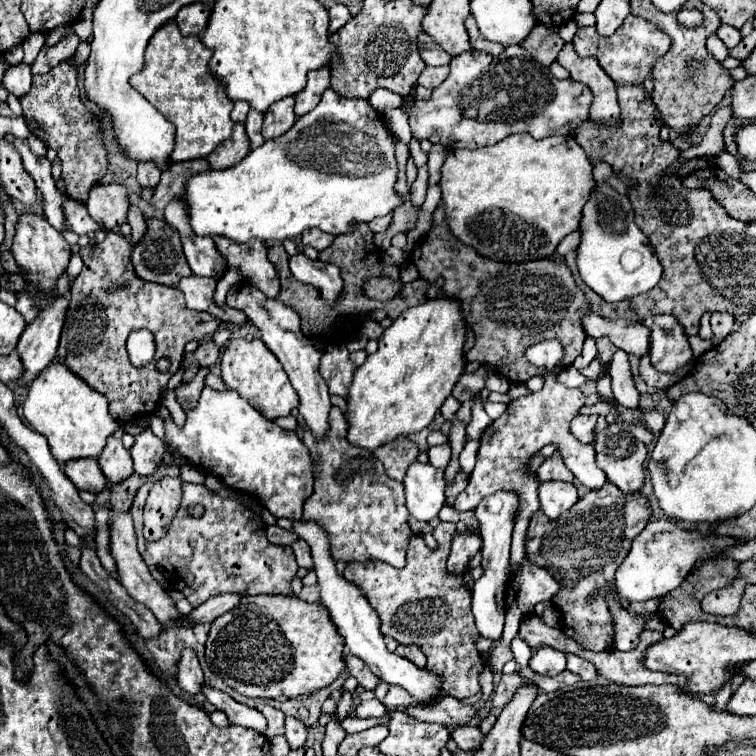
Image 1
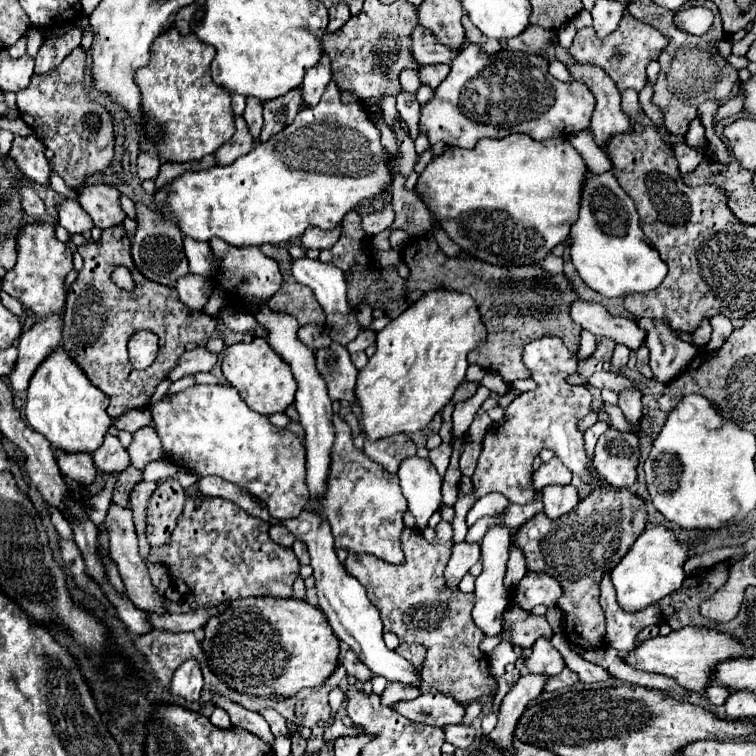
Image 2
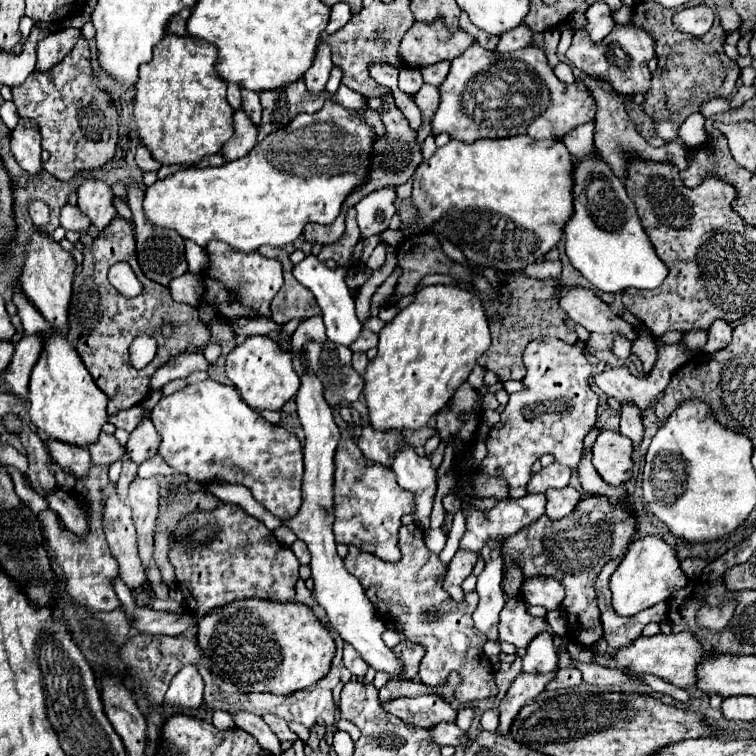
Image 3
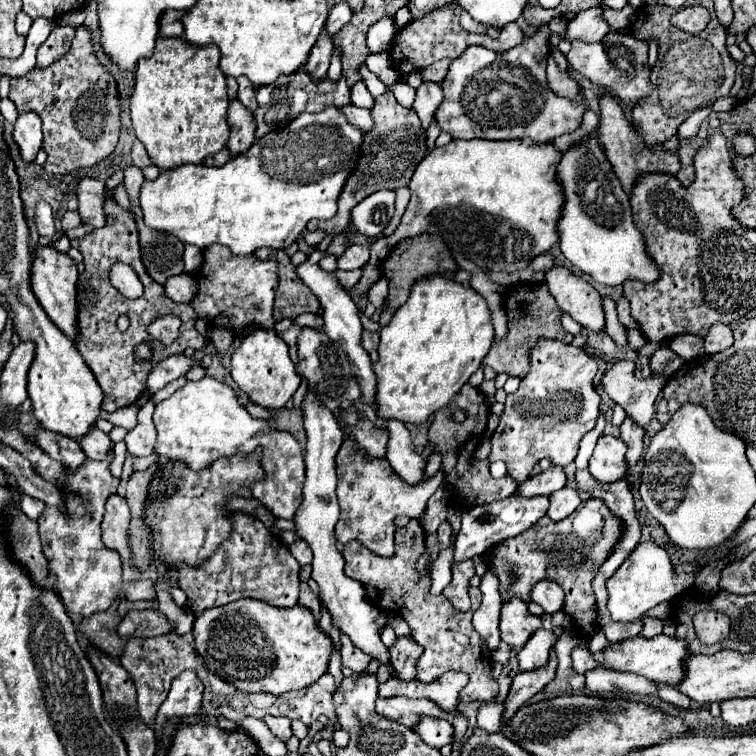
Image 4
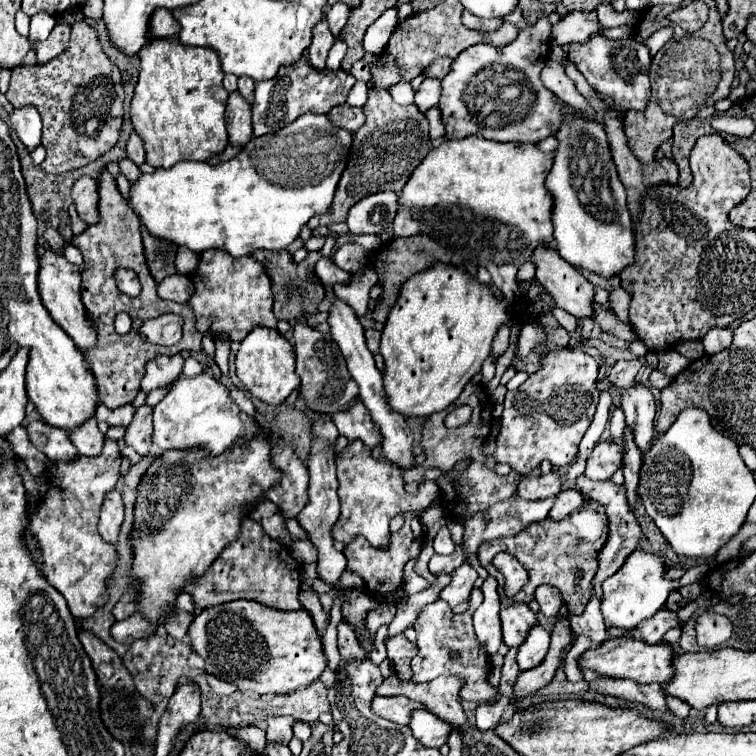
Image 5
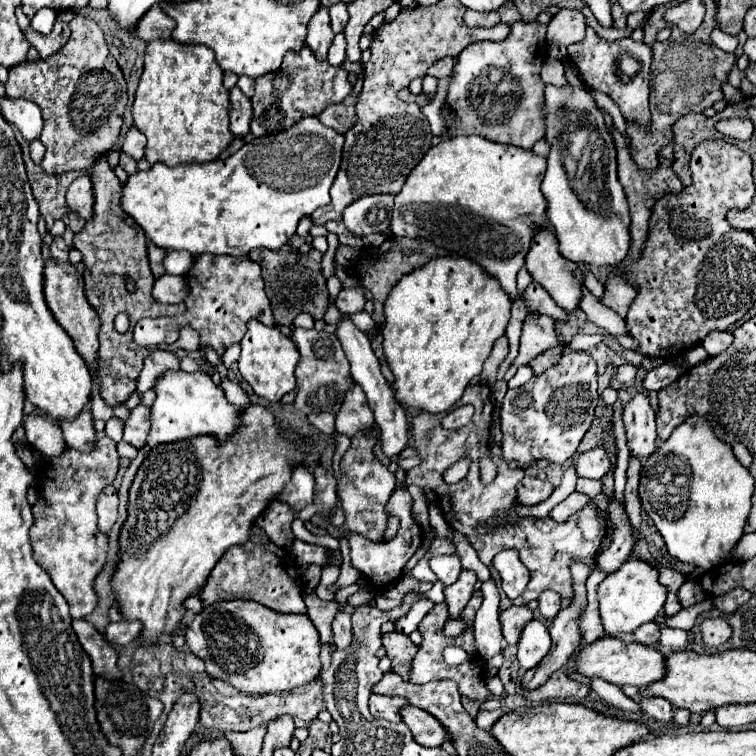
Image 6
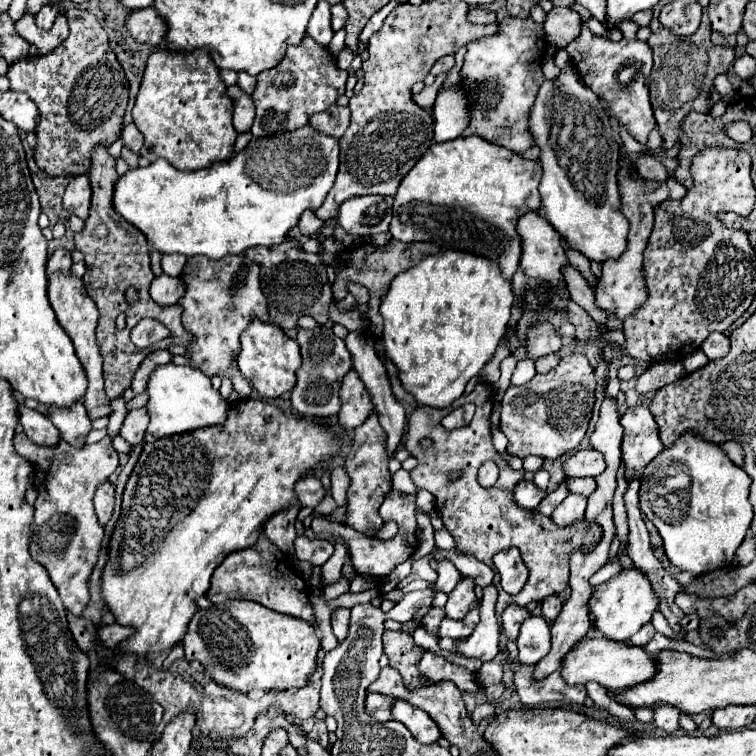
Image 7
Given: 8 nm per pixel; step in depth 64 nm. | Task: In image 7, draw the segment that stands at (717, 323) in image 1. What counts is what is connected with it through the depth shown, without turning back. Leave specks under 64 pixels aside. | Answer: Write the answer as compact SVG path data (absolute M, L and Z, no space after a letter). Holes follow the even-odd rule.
M712 332L704 342L702 342L702 350L706 352L706 356L710 360L718 360L722 356L728 354L730 350L730 338L726 334L718 334L718 332Z

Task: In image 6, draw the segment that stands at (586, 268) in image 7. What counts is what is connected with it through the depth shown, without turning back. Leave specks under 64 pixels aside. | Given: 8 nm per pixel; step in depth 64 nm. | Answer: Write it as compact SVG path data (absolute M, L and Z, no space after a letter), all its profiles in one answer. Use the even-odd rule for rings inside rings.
M583 270L582 274L584 276L585 286L588 288L588 290L590 290L590 292L597 299L601 299L604 294L604 286L599 282L597 278L594 277L591 272Z

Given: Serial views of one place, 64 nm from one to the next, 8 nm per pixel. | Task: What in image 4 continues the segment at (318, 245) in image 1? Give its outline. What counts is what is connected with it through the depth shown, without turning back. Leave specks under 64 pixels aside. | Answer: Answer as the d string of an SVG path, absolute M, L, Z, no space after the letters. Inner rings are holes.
M386 92L380 100L376 100L372 108L372 116L376 126L366 132L366 138L362 142L362 156L358 160L358 168L348 178L342 196L338 200L338 212L332 220L312 220L308 224L308 230L324 230L326 234L340 234L350 222L350 210L364 200L366 196L388 188L398 190L406 186L416 170L416 166L422 162L422 158L428 154L426 150L426 132L420 126L420 120L414 110L408 110L400 104L392 104L392 94Z

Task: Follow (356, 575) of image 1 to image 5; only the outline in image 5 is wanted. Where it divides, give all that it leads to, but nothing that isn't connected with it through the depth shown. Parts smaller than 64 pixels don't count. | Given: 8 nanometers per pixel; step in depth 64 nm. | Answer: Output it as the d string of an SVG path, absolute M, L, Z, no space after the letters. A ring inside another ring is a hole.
M406 514L404 516L404 526L392 534L392 540L390 540L390 550L378 550L378 548L372 548L364 538L354 538L348 548L344 548L344 556L348 560L348 570L352 570L354 574L358 574L364 584L366 584L366 592L374 598L374 600L384 600L388 598L390 594L394 594L402 582L404 582L404 572L402 568L406 566L408 560L414 560L418 558L422 546L424 546L424 528L422 528L422 522L418 516L410 516ZM476 588L476 606L470 606L470 610L464 614L454 614L444 600L436 600L422 608L414 624L416 636L418 636L416 644L420 648L420 652L412 660L414 682L428 682L442 674L454 674L454 676L466 678L466 684L462 686L460 692L462 700L484 704L498 698L498 688L490 686L488 682L488 672L490 672L488 654L484 650L480 652L480 642L472 628L472 614L480 604L482 604L482 592L480 588ZM452 654L458 654L458 656L452 656Z

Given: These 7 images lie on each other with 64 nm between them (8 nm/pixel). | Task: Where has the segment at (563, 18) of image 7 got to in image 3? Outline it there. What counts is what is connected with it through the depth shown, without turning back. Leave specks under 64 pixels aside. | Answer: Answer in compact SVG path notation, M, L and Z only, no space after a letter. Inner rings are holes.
M596 2L586 10L586 18L588 24L584 30L590 32L590 38L594 42L600 42L602 38L606 38L610 34L610 30L614 28L614 20L612 20L612 8L606 2Z

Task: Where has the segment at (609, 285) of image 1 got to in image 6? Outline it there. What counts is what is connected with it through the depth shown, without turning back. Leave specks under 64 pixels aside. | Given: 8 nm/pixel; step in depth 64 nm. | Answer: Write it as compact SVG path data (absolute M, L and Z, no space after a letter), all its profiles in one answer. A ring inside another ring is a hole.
M546 86L546 140L552 144L548 154L548 170L542 180L542 192L548 202L548 220L554 228L560 254L570 262L614 268L630 252L630 216L624 188L616 174L616 148L604 116L598 110L592 94L582 88Z

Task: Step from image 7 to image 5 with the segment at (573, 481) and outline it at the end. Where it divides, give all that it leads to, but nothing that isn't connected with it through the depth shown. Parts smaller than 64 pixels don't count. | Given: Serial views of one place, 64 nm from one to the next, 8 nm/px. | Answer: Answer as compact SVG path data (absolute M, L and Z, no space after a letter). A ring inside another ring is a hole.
M579 476L576 484L578 484L578 490L582 494L586 494L590 500L598 500L606 508L606 516L610 520L610 538L608 538L606 546L602 548L602 552L598 556L600 566L598 566L598 572L594 576L594 592L600 598L600 584L608 576L612 576L616 570L620 570L620 566L624 564L624 560L636 550L636 546L638 546L638 542L642 538L642 530L638 526L638 520L636 520L636 516L634 516L634 512L632 512L632 508L628 504L628 500L626 500L626 488L624 486L615 484L611 480L594 481L586 478L586 476Z

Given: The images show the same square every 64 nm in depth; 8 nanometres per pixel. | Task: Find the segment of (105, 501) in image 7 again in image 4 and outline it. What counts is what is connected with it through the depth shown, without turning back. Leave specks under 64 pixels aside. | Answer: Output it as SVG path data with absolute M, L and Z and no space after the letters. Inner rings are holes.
M112 494L106 502L106 514L102 520L102 542L120 554L122 570L124 570L122 578L126 582L138 580L140 576L140 572L132 566L128 528L130 528L130 508L124 498L120 498L118 494Z

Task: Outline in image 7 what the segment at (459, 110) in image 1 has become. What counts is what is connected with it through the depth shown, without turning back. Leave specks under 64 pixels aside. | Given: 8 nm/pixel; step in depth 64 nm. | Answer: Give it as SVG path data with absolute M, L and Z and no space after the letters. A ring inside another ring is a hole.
M508 16L504 22L500 22L500 32L496 36L484 36L466 46L464 64L462 64L462 82L464 88L468 88L468 96L472 96L470 104L470 124L464 130L464 136L476 134L484 140L490 140L498 146L510 148L518 154L528 150L532 146L532 134L528 132L528 112L532 110L532 104L536 100L536 92L540 90L540 84L544 82L542 76L542 60L544 60L546 40L544 40L544 28L542 24L536 24L532 18L512 18Z

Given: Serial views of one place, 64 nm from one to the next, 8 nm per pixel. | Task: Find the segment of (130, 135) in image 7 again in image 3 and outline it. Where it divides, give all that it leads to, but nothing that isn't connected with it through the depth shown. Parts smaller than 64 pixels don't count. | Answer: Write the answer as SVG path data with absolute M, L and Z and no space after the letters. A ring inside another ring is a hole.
M138 146L138 152L136 152L136 164L142 172L156 172L160 168L160 164L152 158L152 154L148 152L148 148L144 146Z

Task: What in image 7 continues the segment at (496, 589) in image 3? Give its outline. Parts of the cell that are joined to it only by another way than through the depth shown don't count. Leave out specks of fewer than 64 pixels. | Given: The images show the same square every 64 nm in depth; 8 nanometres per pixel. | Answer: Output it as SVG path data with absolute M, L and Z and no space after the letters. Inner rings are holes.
M494 586L482 588L482 606L480 606L480 622L474 628L474 632L464 640L440 640L442 650L456 650L462 656L468 658L480 658L482 662L494 660L496 654L500 652L498 648L498 638L500 638L500 622L496 618L494 606L498 600L498 590Z

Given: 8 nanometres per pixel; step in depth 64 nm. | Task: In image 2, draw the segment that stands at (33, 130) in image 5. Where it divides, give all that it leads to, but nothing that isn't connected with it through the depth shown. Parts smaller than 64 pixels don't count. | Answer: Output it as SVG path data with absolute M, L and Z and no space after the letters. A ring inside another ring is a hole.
M30 134L28 138L14 138L10 156L16 160L18 168L34 182L48 186L50 184L50 166L48 160L44 156L44 146L42 142Z

